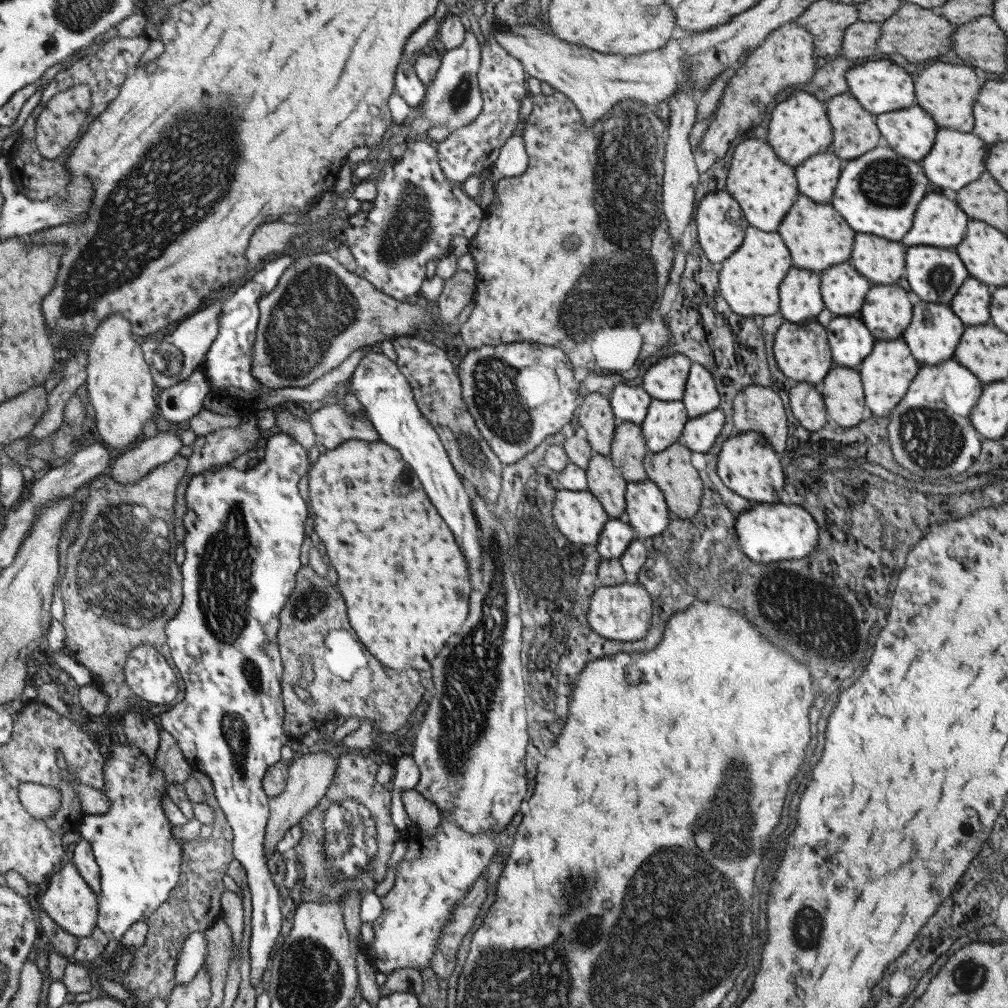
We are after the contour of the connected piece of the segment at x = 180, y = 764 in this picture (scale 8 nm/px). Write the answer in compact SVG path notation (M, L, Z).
M164 728L159 730L159 747L154 758L154 764L162 768L164 778L169 784L184 783L191 777L193 767L186 760L176 739Z

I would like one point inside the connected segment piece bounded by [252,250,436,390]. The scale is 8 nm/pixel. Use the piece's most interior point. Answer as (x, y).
(319, 313)

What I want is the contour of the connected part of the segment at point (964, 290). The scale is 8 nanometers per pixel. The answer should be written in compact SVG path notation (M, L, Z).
M969 276L952 299L952 310L967 326L987 324L991 320L992 288Z

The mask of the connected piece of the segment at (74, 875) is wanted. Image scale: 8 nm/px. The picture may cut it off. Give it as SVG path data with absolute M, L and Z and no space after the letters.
M72 862L64 863L62 869L49 878L46 893L39 899L43 913L72 936L87 937L97 928L98 897Z

